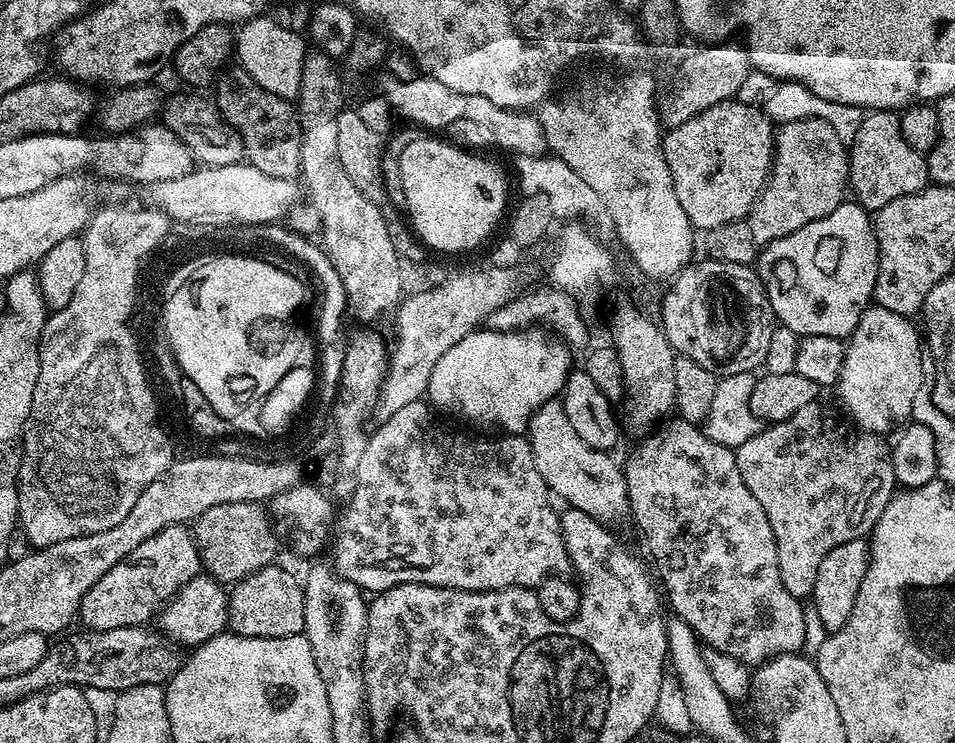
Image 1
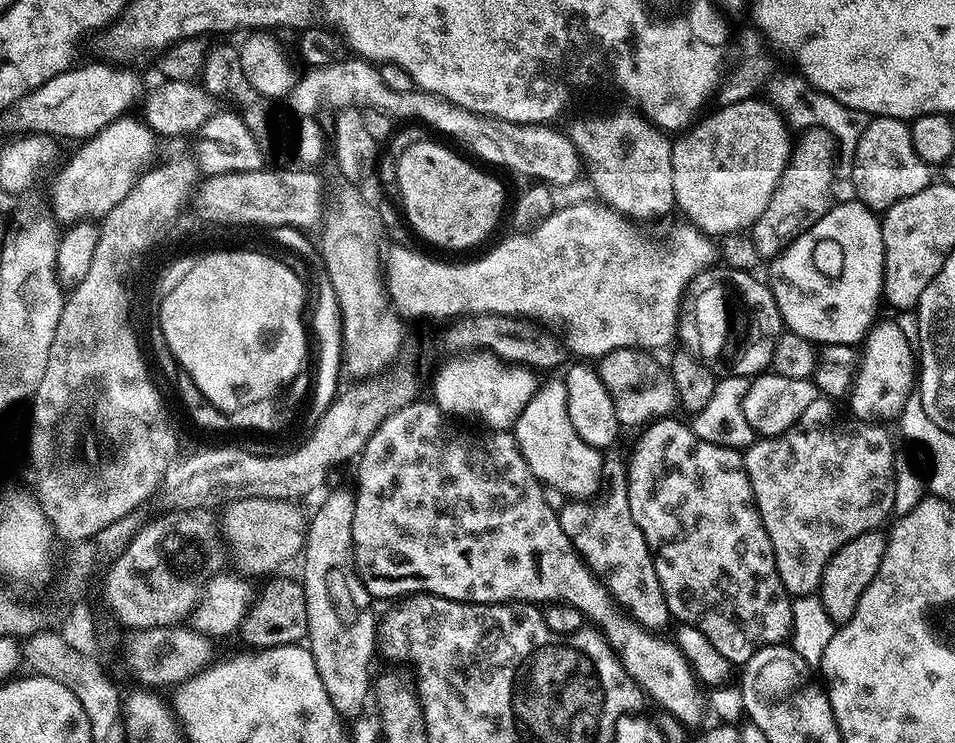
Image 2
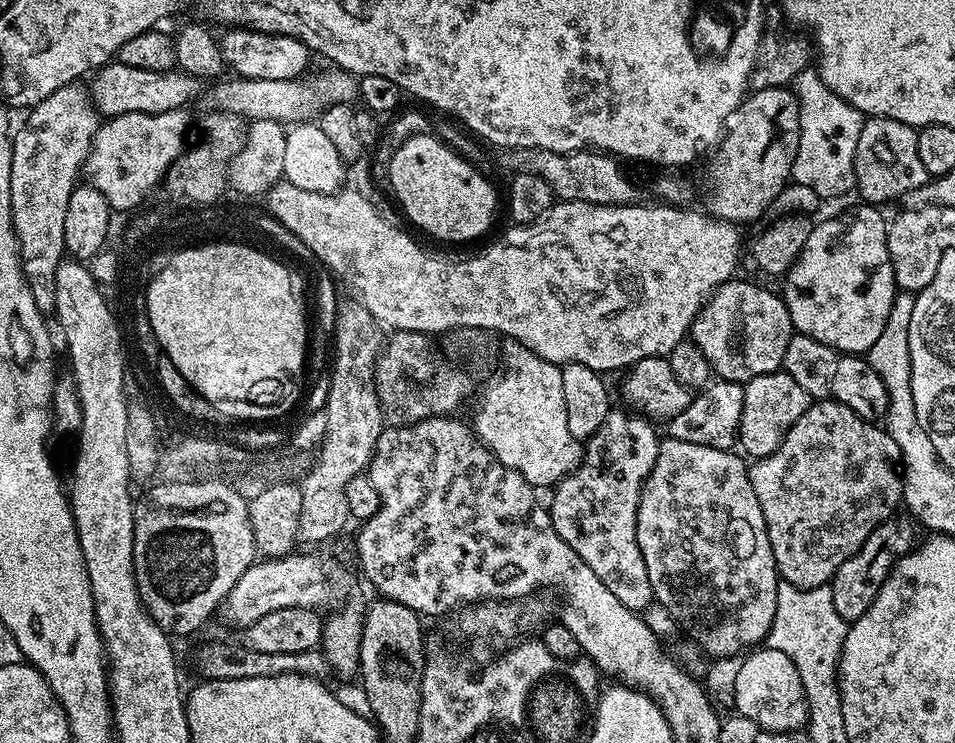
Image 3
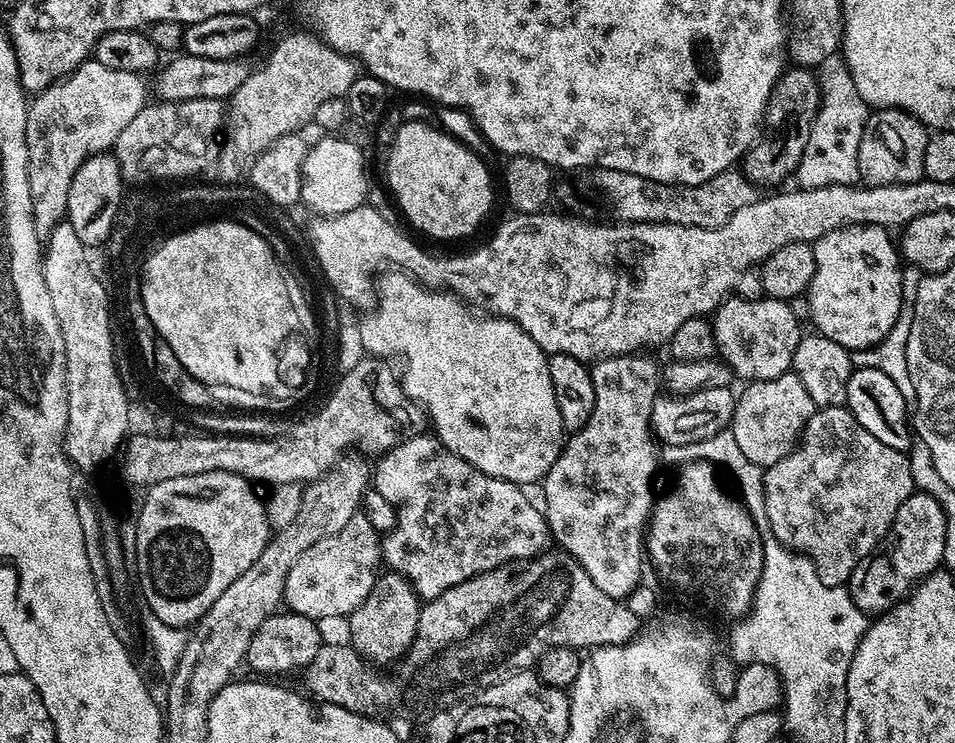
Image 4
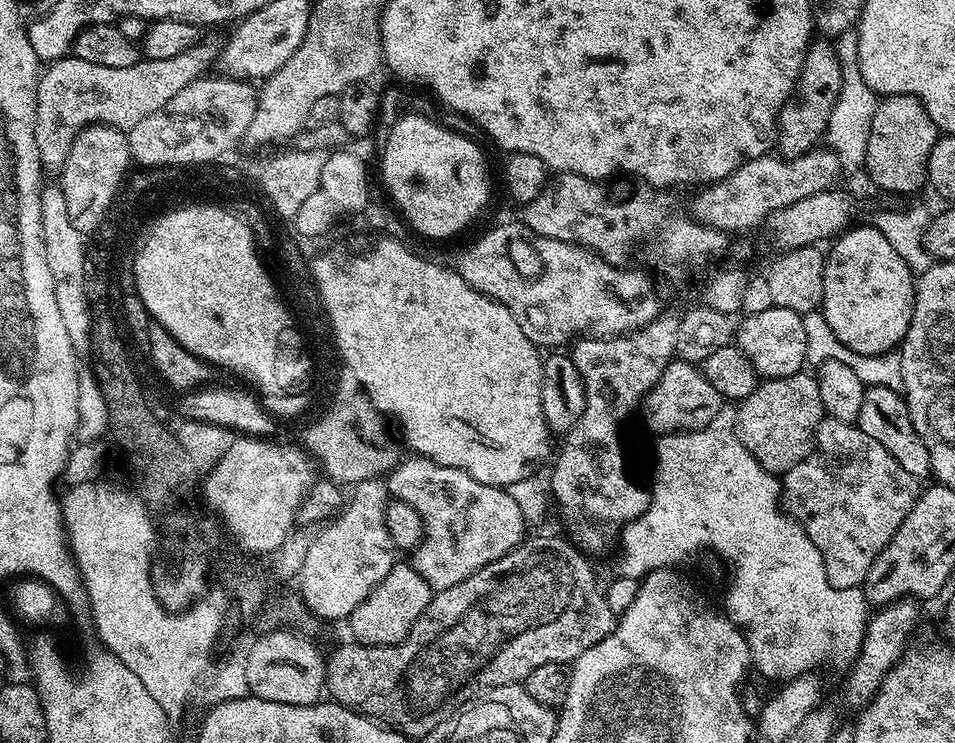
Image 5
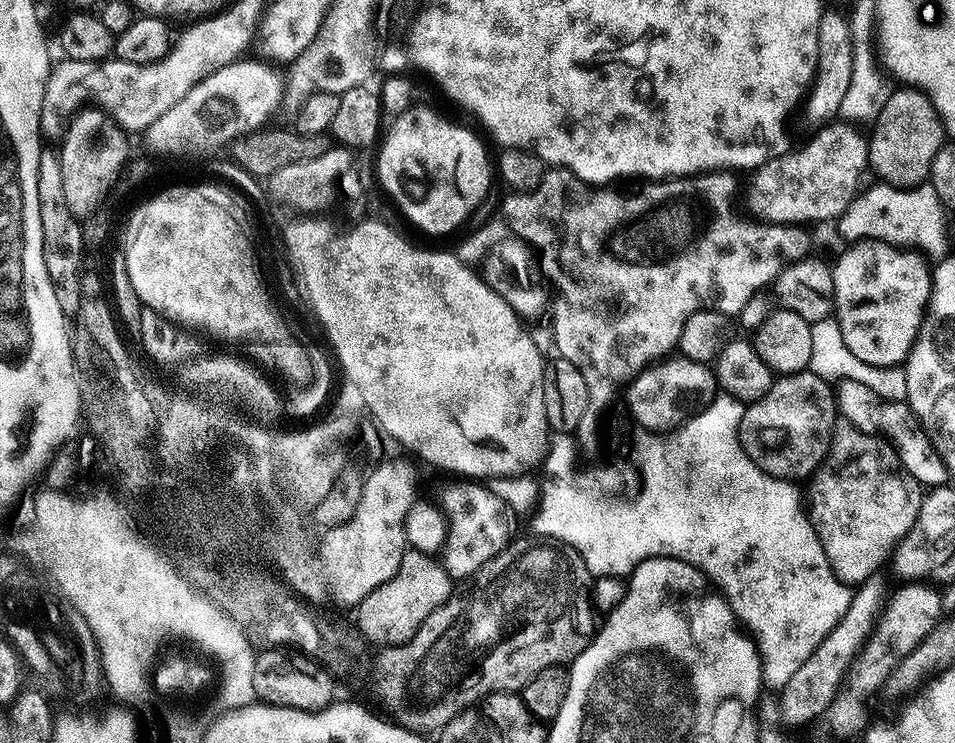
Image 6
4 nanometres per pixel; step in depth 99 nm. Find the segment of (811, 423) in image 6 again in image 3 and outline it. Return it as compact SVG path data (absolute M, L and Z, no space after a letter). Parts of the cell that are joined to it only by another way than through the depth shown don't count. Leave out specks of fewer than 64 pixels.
M782 370L755 376L753 380L747 381L744 384L739 447L741 449L744 447L743 451L752 458L768 456L774 450L778 450L790 426L794 426L794 422L798 422L798 418L806 414L809 403L810 398L806 390L802 390L802 386L798 386L798 382L794 382L794 378L790 378L790 374Z

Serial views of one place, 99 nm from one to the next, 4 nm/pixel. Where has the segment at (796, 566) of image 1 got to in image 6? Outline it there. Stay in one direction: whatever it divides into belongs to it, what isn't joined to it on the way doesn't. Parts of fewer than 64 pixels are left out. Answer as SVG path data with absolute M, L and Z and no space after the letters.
M843 418L837 419L828 454L811 477L811 484L812 489L806 492L811 522L834 574L849 586L859 586L881 571L880 567L890 560L900 540L914 526L925 497L921 484L905 470L899 454L887 439L866 434Z

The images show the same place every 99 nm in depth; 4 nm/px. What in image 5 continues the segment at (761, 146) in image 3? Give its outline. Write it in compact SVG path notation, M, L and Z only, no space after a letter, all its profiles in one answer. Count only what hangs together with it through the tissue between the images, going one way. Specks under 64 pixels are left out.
M816 38L808 46L802 62L800 77L796 79L792 93L780 107L776 118L776 143L779 155L801 156L813 151L824 140L824 131L830 122L830 110L838 102L838 90L842 88L842 66L838 62L835 43L828 38Z

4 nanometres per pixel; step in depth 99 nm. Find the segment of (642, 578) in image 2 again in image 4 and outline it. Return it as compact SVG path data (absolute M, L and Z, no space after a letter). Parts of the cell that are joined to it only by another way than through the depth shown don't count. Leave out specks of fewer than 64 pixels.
M633 354L631 356L605 356L603 360L595 361L591 365L590 371L594 382L594 410L590 410L590 418L586 418L586 426L582 426L576 432L571 433L564 441L564 449L560 456L550 466L550 470L545 474L542 481L546 490L546 510L543 512L544 519L548 521L548 530L553 541L556 540L561 549L570 550L572 557L578 563L594 570L594 575L601 590L606 594L617 598L626 598L642 583L640 571L643 570L646 560L645 534L646 525L649 523L649 516L652 514L654 505L654 495L652 496L652 479L656 476L656 467L662 464L662 452L658 447L658 441L652 435L652 407L656 401L658 393L662 388L662 368L651 360L648 354Z

